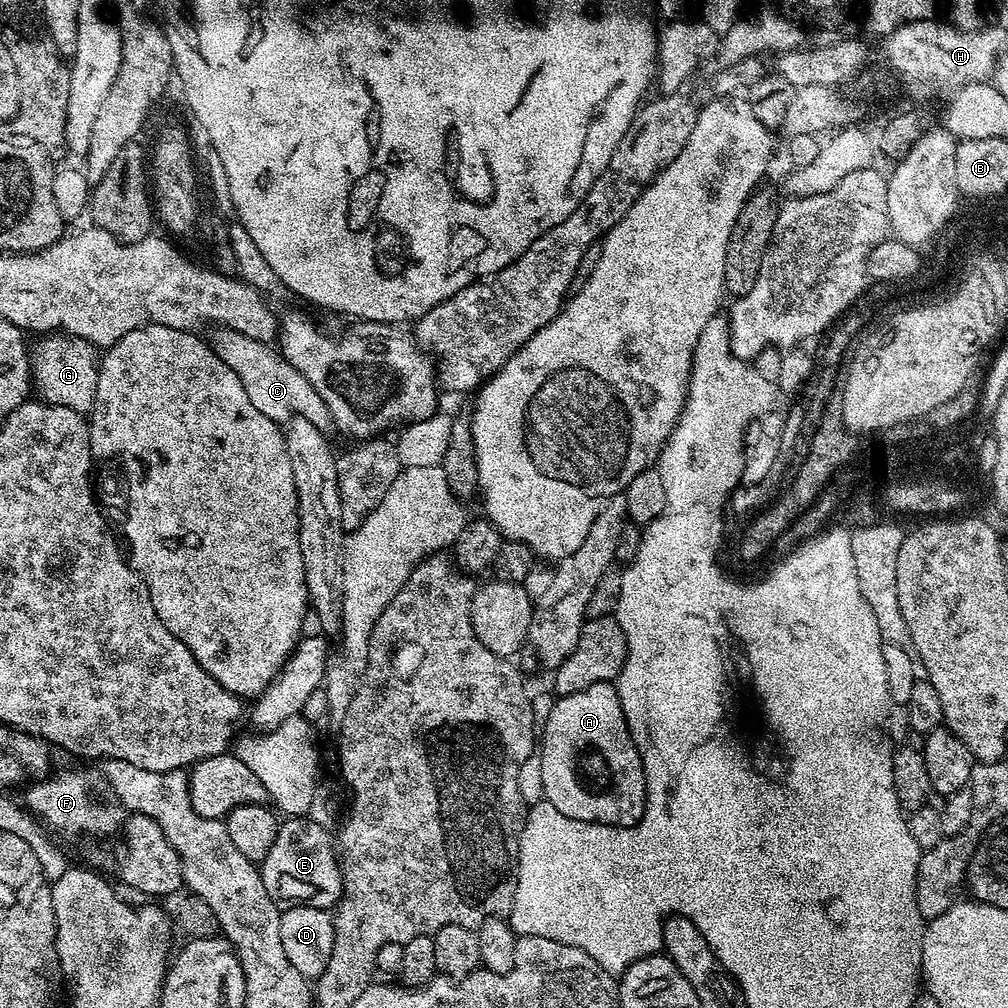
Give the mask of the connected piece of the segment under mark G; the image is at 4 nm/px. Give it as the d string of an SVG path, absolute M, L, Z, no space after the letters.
M62 332L45 335L39 340L42 341L37 344L35 352L33 350L30 360L32 380L41 394L39 397L49 405L62 405L81 414L89 413L96 398L99 372L95 347L87 340Z

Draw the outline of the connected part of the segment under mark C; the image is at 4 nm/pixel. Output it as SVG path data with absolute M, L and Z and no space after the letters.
M217 327L210 339L210 347L216 357L240 380L257 410L262 410L266 418L277 422L287 422L295 416L310 421L313 427L324 430L329 427L328 411L314 394L314 390L301 378L296 370L289 367L287 361L282 359L275 351L272 352L267 343L246 338L229 328Z

